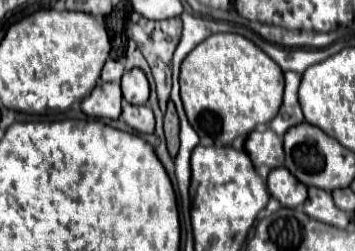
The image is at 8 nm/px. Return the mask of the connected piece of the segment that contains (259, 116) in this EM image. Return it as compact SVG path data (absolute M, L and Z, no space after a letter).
M219 33L219 35L213 35L213 37L207 37L201 45L197 45L187 57L185 61L181 63L181 75L179 75L179 83L181 83L181 101L183 101L183 107L185 107L185 113L189 117L189 123L193 125L193 129L197 131L199 139L201 139L201 145L217 145L219 141L223 145L231 145L231 141L239 135L249 135L253 129L257 129L259 125L269 125L269 121L277 115L277 109L281 105L281 97L283 97L283 71L281 67L271 59L271 57L265 57L265 53L261 53L261 49L257 49L255 43L251 43L249 39L237 35L237 33Z

